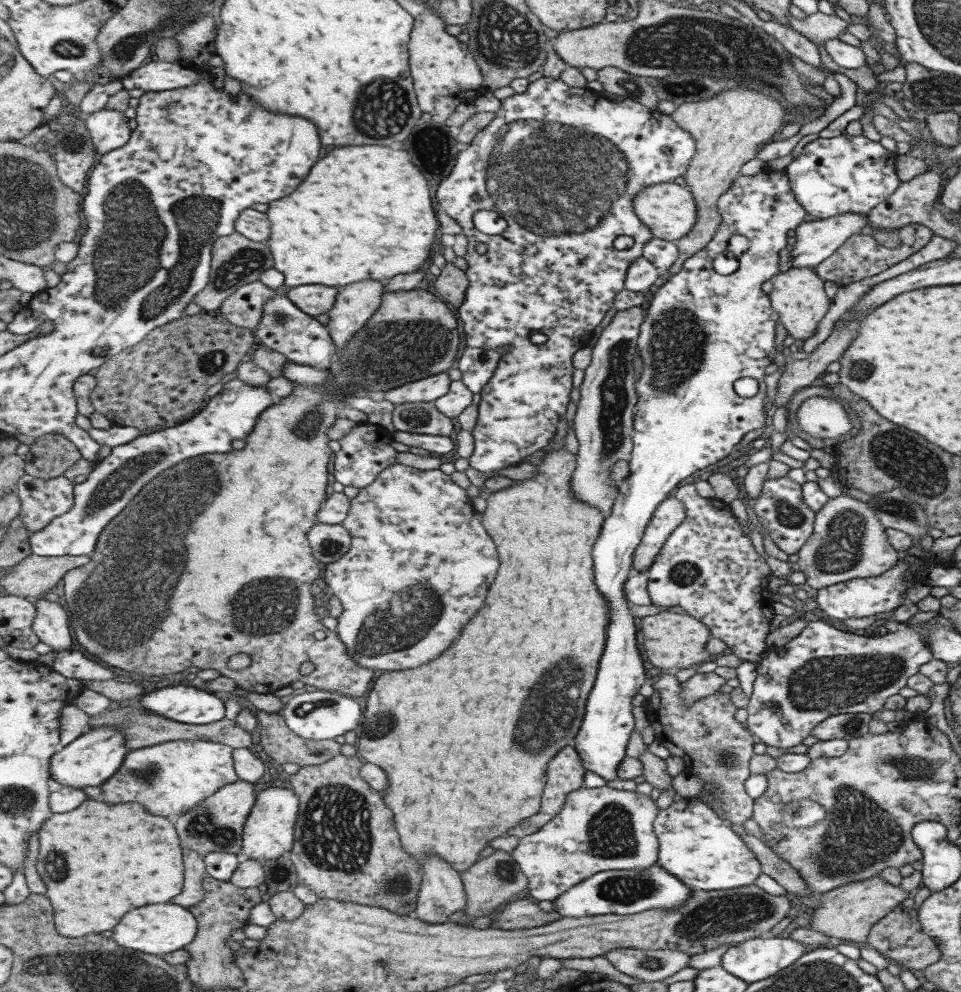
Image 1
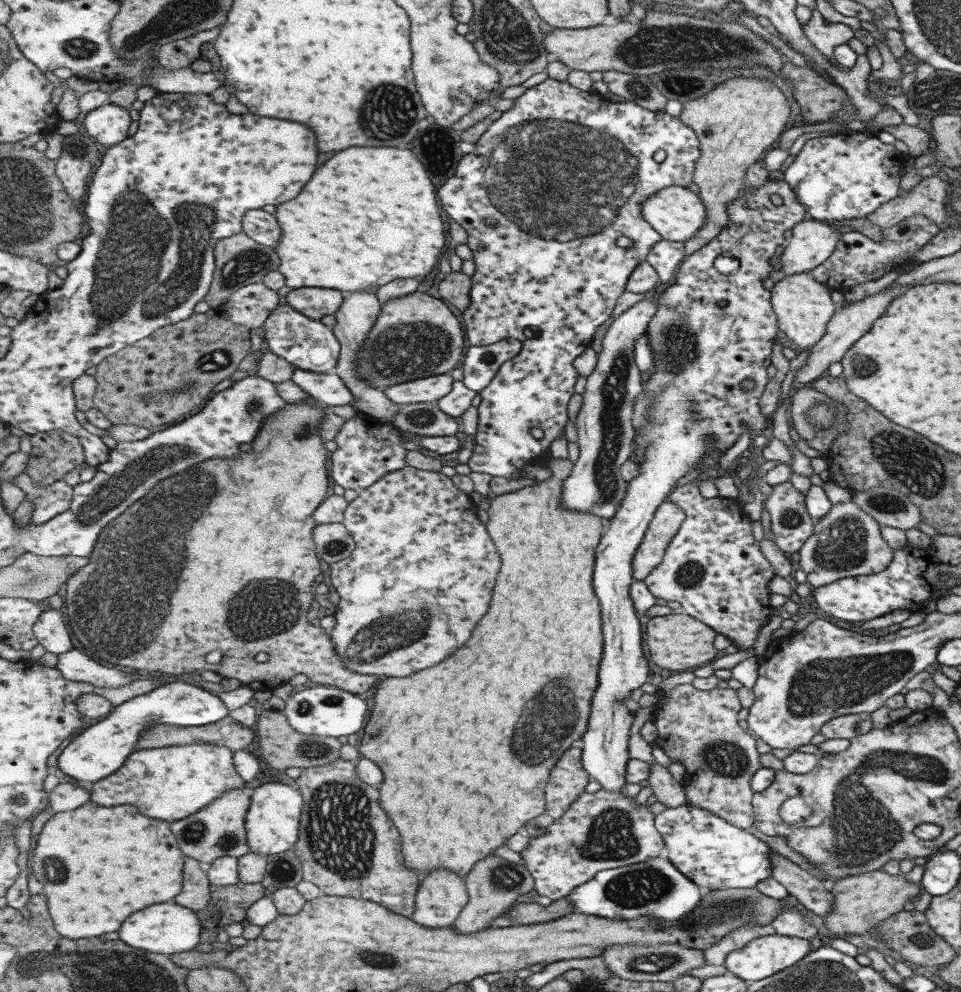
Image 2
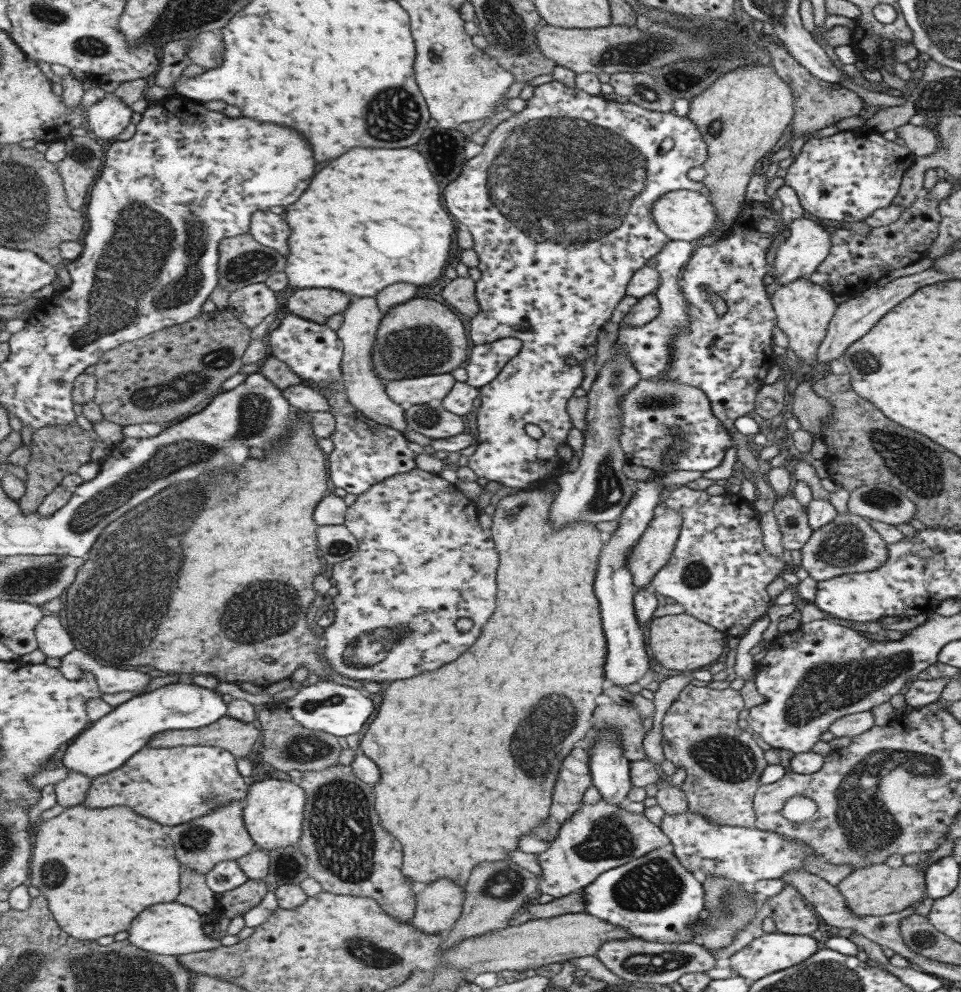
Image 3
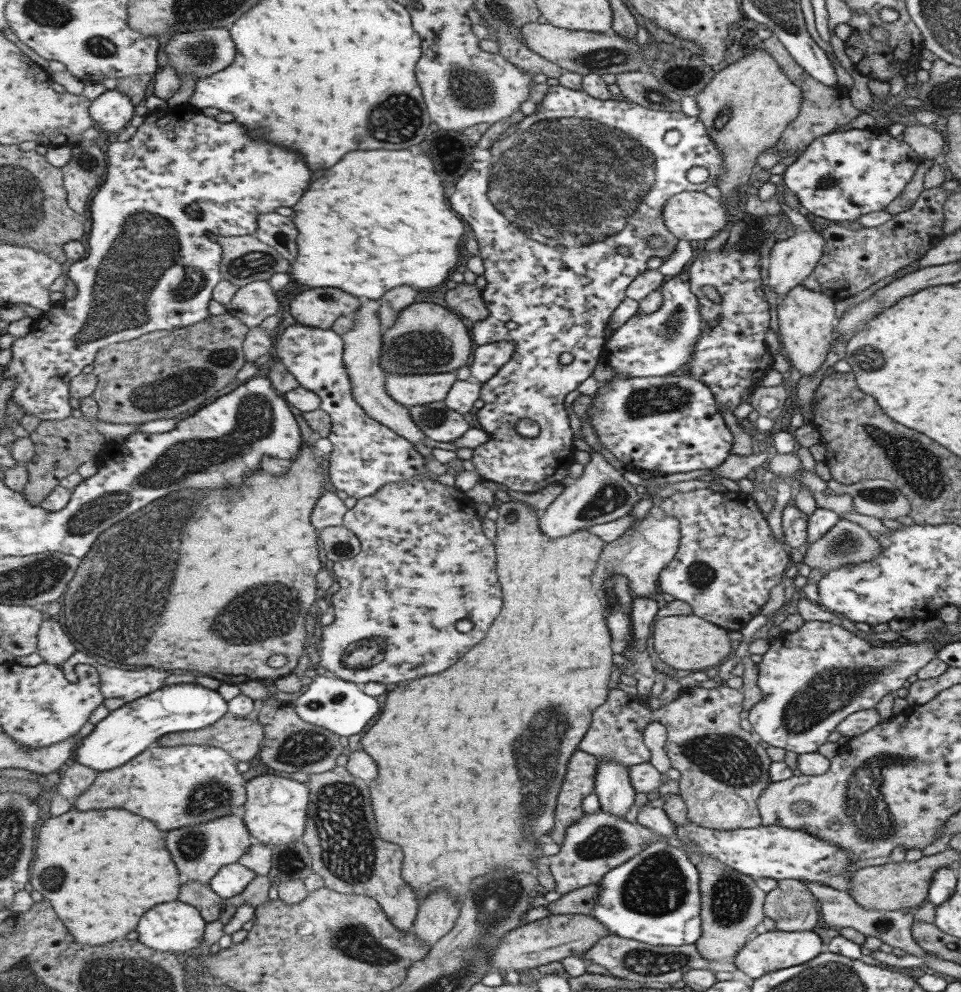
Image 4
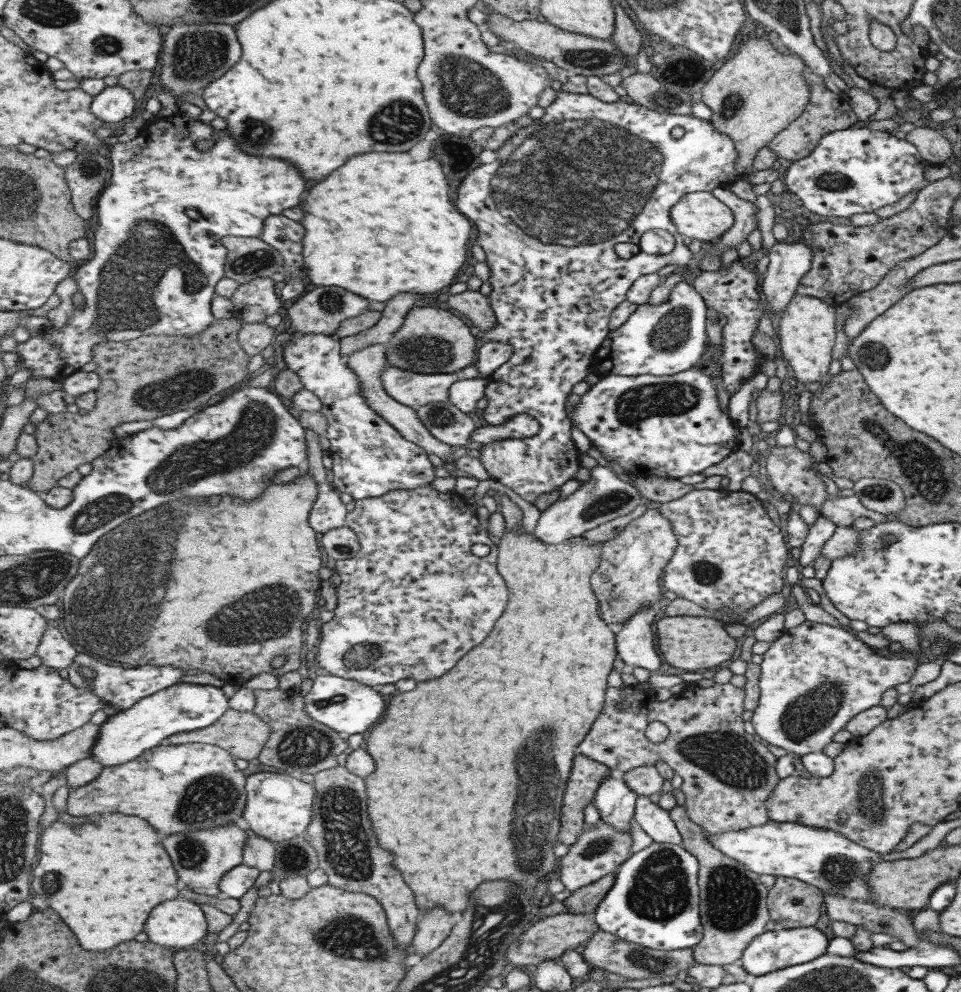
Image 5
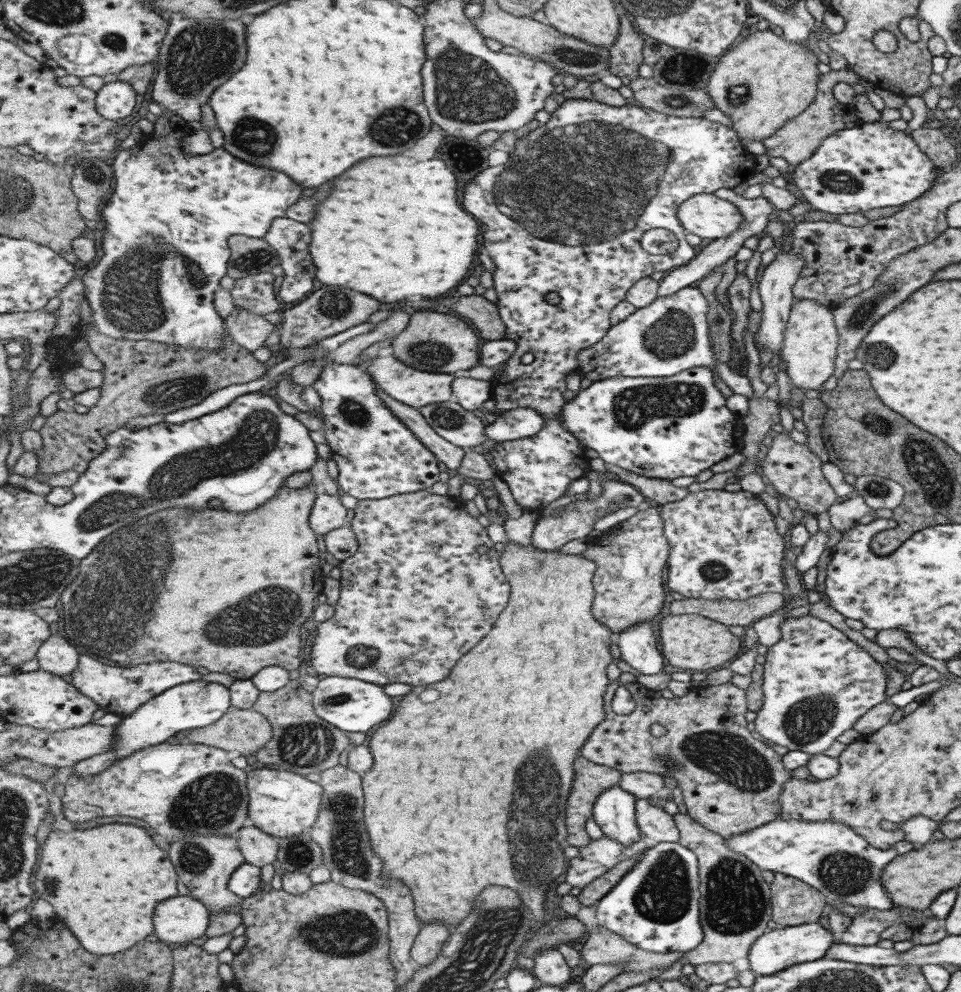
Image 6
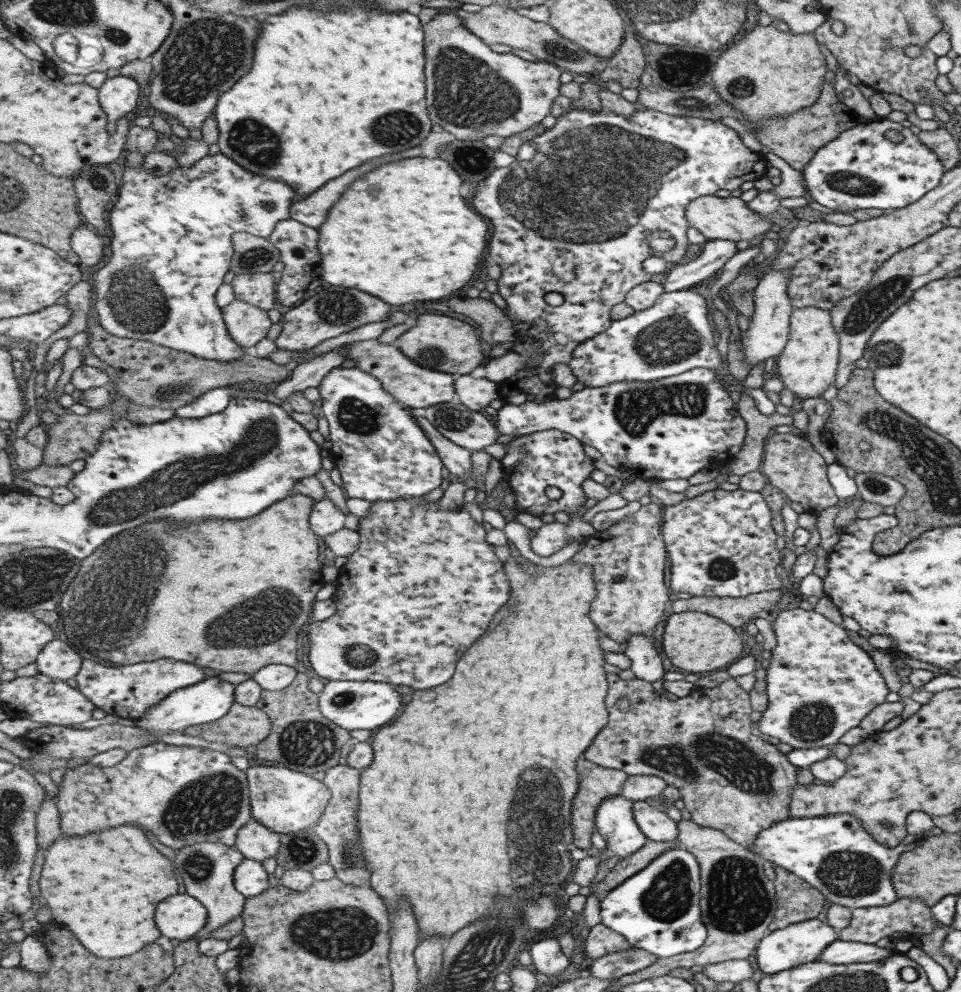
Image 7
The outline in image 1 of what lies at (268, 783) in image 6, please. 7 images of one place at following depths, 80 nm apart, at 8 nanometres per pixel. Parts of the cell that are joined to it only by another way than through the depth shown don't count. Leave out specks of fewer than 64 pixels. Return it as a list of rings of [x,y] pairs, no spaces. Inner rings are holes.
[[[281,787],[263,789],[258,794],[244,826],[242,858],[253,858],[265,862],[289,854],[294,847],[300,812],[301,800],[294,790]]]

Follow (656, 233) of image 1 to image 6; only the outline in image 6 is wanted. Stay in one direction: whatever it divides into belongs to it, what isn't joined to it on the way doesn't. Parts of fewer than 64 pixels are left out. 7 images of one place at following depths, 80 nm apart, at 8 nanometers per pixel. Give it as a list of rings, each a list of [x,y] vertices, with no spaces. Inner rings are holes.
[[[701,193],[690,196],[677,208],[677,220],[686,234],[695,234],[705,241],[712,241],[727,236],[733,232],[742,221],[741,213],[735,209],[734,204],[721,200],[713,193]]]

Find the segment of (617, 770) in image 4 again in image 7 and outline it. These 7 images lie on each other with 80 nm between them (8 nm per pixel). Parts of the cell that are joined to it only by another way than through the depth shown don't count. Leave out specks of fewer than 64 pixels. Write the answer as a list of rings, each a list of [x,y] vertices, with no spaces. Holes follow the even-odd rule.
[[[617,794],[603,800],[596,812],[596,829],[605,839],[605,848],[619,860],[633,855],[648,841],[633,820],[632,803]]]

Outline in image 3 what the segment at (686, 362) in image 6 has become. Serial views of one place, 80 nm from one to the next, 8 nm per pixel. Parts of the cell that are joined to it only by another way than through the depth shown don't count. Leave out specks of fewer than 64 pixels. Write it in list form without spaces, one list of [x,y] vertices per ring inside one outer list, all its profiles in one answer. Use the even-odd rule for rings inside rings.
[[[667,241],[655,258],[654,269],[659,275],[659,286],[653,292],[659,301],[660,311],[649,323],[643,326],[619,326],[617,339],[612,347],[613,353],[621,353],[627,357],[631,364],[637,369],[639,376],[651,379],[661,376],[670,363],[670,342],[675,333],[686,331],[688,327],[688,306],[686,300],[680,294],[679,272],[685,266],[687,259],[691,256],[693,247],[687,241]]]

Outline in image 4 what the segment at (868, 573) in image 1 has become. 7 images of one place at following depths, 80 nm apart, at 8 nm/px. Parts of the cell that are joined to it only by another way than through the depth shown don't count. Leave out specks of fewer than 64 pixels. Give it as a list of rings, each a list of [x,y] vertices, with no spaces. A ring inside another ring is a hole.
[[[838,518],[837,522],[827,529],[823,536],[820,536],[811,546],[802,549],[804,554],[802,565],[810,569],[819,568],[823,574],[830,570],[835,570],[845,565],[857,565],[857,563],[867,563],[871,559],[880,556],[879,544],[875,535],[869,535],[865,528],[855,524],[845,518]]]

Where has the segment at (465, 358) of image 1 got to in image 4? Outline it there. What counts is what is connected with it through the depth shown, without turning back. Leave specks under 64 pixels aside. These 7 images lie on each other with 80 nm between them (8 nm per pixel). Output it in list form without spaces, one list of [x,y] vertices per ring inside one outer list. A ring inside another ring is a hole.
[[[513,341],[492,342],[475,349],[475,358],[469,365],[472,380],[486,383],[505,366],[518,346]]]

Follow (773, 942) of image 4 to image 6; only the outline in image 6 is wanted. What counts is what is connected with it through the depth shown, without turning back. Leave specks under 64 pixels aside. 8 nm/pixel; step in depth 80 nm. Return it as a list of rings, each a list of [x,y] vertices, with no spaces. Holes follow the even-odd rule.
[[[817,922],[789,926],[781,930],[770,930],[759,936],[751,943],[746,958],[749,961],[749,969],[759,976],[767,976],[783,971],[793,964],[812,962],[824,957],[825,952],[834,942],[835,938],[829,930],[825,930]]]

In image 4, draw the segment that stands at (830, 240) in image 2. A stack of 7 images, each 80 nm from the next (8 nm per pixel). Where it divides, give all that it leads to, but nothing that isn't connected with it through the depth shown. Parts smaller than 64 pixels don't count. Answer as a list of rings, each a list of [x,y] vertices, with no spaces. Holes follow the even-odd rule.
[[[787,209],[784,210],[784,214],[790,224],[788,237],[776,241],[769,251],[769,257],[764,260],[767,269],[766,284],[777,294],[778,300],[781,300],[787,291],[799,285],[811,274],[813,267],[822,256],[822,248],[824,248],[824,238],[811,227],[809,219],[804,218],[798,212]]]

